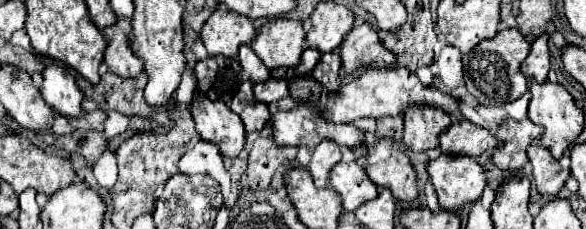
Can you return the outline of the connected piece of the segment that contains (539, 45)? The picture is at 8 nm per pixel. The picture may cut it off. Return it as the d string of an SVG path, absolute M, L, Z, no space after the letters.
M541 34L539 38L535 38L535 42L531 44L529 56L521 64L521 72L527 78L533 78L537 82L545 82L547 80L547 72L551 68L551 54L549 54L547 40L549 40L547 34Z

